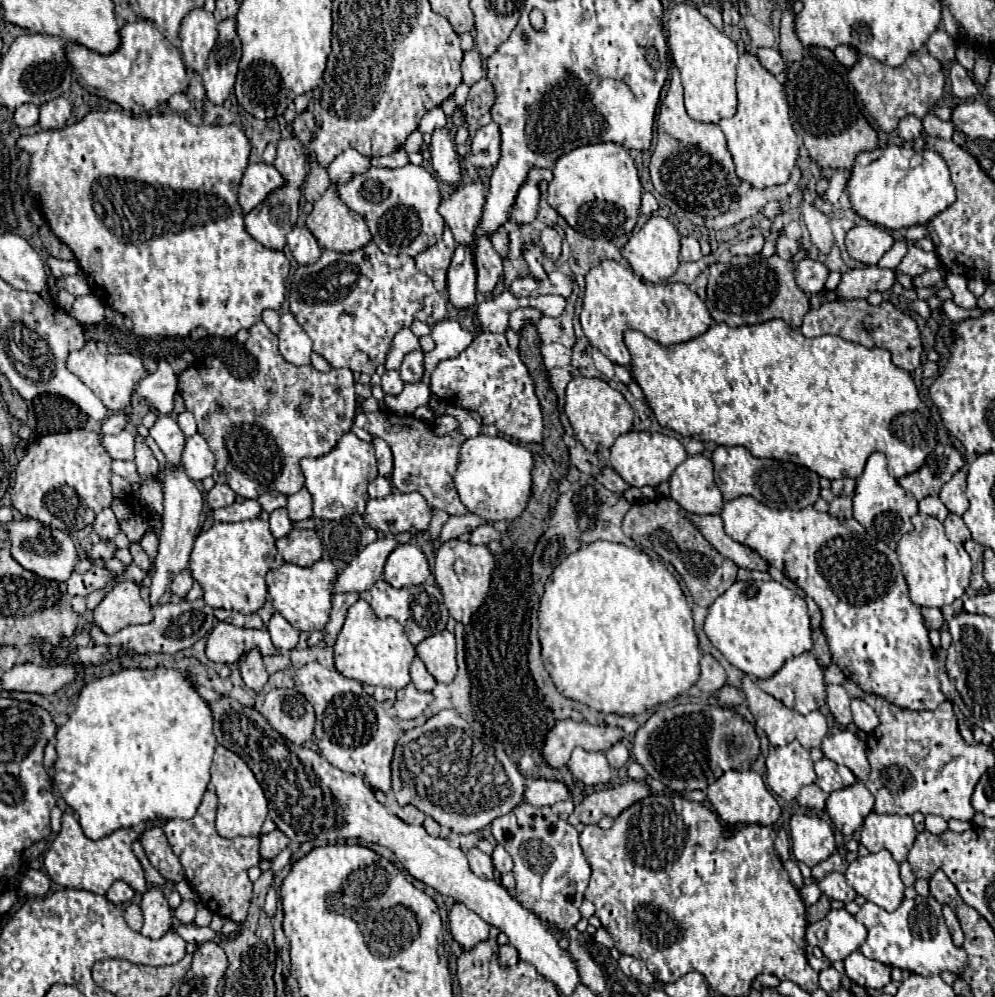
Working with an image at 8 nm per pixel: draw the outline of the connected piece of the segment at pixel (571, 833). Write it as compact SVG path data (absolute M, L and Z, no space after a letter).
M522 802L510 814L500 816L492 822L492 834L494 834L496 842L502 844L514 860L512 872L516 878L516 898L520 900L520 904L524 904L526 908L532 908L532 912L536 912L542 920L556 924L560 930L574 928L580 920L578 908L584 900L584 890L590 882L590 866L588 866L588 862L580 850L580 844L578 844L578 830L572 824L560 820L550 810L550 806L536 808L528 802Z

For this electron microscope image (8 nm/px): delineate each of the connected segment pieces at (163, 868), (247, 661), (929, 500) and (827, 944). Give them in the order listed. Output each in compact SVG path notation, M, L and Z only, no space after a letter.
M150 828L142 834L142 846L146 850L148 860L152 862L152 866L166 878L172 880L174 884L178 884L180 880L184 880L184 868L178 860L178 856L172 852L164 832L160 828Z
M252 650L248 652L242 662L240 662L240 674L242 674L242 680L244 684L252 690L252 692L262 692L266 682L268 682L268 674L266 674L266 668L262 664L262 656L258 650Z
M926 496L924 500L918 502L918 506L920 506L920 514L934 516L934 518L938 518L940 522L944 522L946 516L948 516L948 508L940 502L938 496Z
M844 908L830 910L820 922L814 922L806 930L810 946L818 946L828 960L844 960L856 952L866 940L866 928Z

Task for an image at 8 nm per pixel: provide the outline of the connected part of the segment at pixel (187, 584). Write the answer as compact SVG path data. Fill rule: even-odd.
M190 570L176 574L172 580L172 594L178 594L180 598L184 598L188 594L188 590L192 588L192 582L194 582L194 578L192 578Z

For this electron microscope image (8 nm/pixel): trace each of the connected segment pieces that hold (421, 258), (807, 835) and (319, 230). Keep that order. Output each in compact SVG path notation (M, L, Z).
M446 228L444 230L444 236L440 242L436 242L432 248L420 252L414 260L416 260L416 266L432 278L436 290L446 296L446 274L448 274L448 266L450 266L450 260L454 256L454 250L456 250L456 240L452 236L452 230Z
M794 814L790 818L790 838L794 858L810 868L830 858L836 850L834 832L830 824L820 818Z
M332 186L318 202L314 202L314 210L306 218L306 226L322 248L336 252L354 252L372 240L364 218L352 214Z

